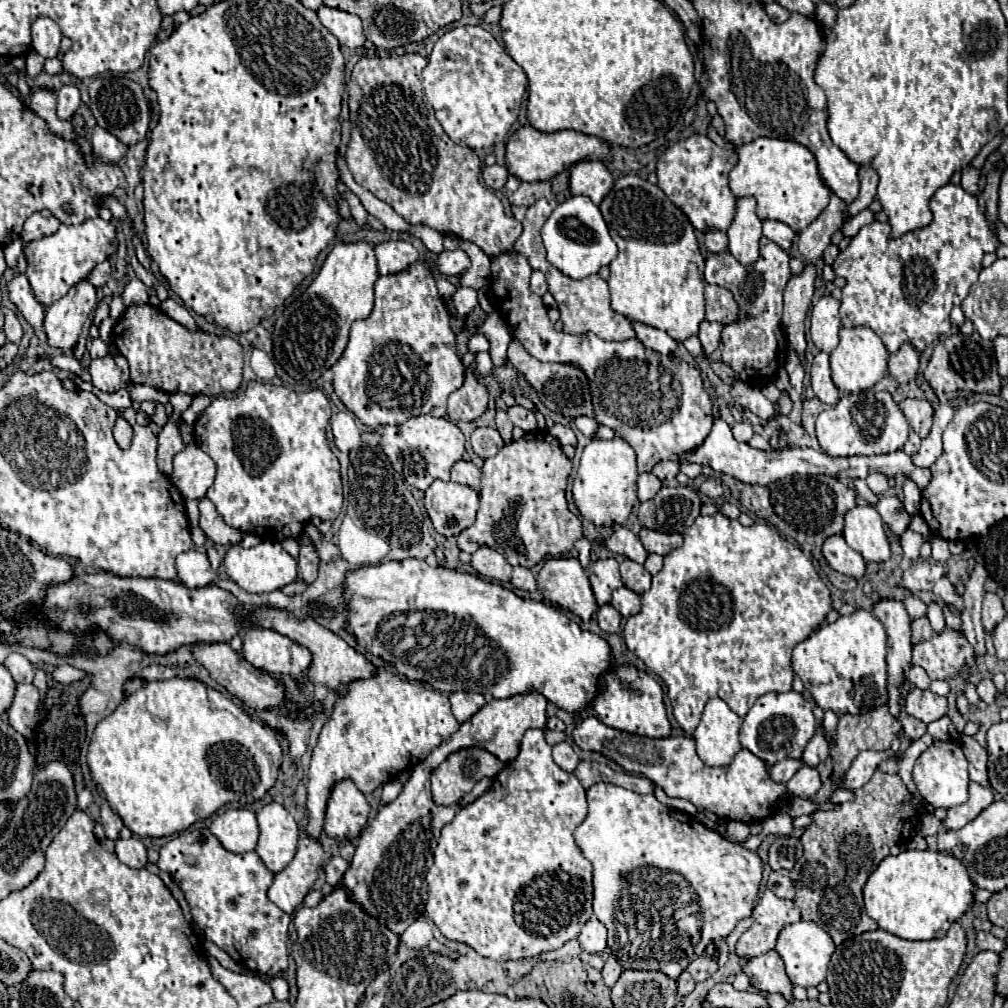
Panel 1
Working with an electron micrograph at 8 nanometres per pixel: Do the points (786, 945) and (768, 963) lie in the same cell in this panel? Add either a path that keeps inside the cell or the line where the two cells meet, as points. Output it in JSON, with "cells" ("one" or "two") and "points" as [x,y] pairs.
{"cells":"two","points":[[775,950],[782,958],[786,975],[790,978],[793,986]]}

